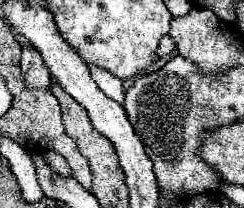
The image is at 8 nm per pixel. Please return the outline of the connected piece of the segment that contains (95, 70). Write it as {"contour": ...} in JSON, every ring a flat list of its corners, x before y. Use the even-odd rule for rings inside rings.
{"contour":[[86,62,86,66,88,66,88,70,90,70,94,82,98,84,98,88,100,88,106,96,110,96,110,98,116,100,118,104,122,104,122,100,124,100,124,86,122,86,122,80,120,80,118,76,110,74,108,70,96,66,96,64]]}

